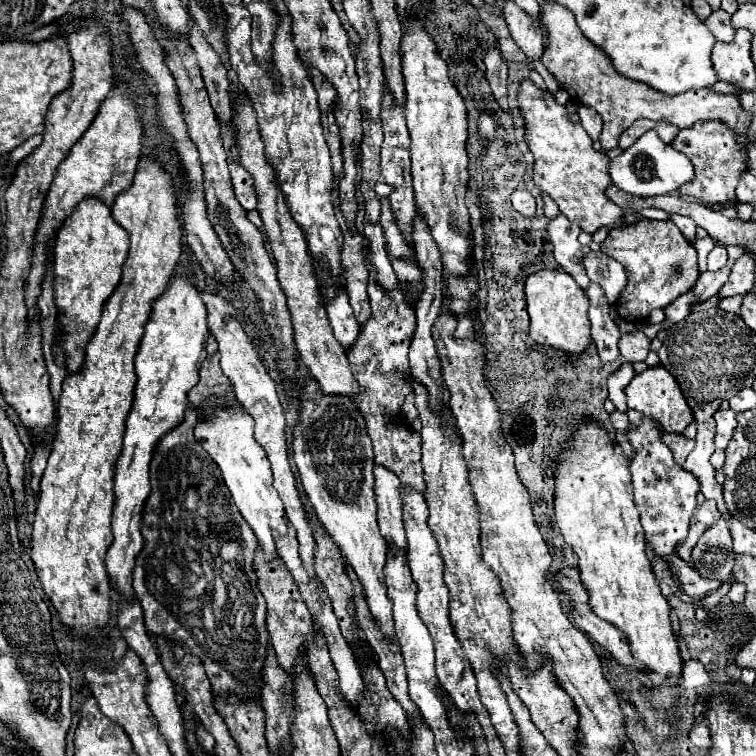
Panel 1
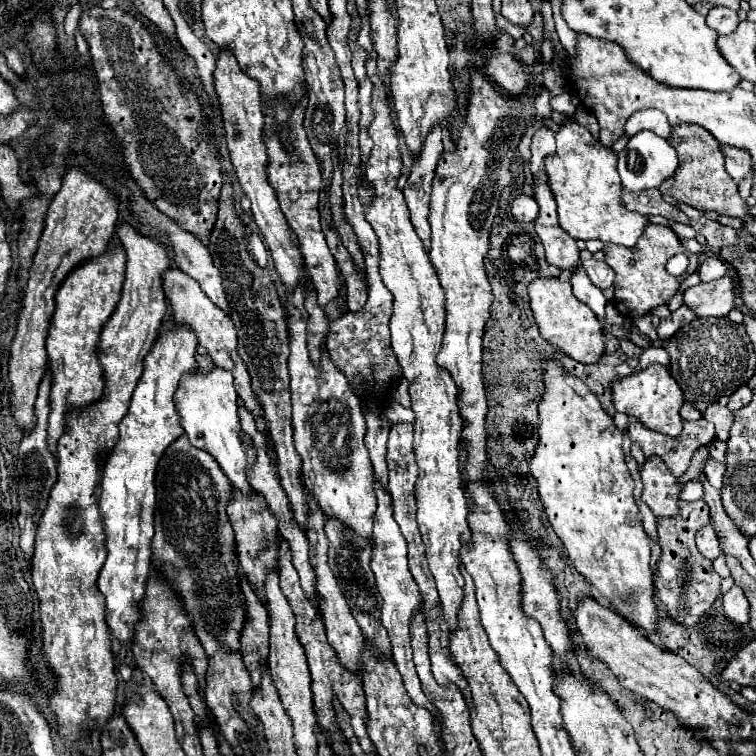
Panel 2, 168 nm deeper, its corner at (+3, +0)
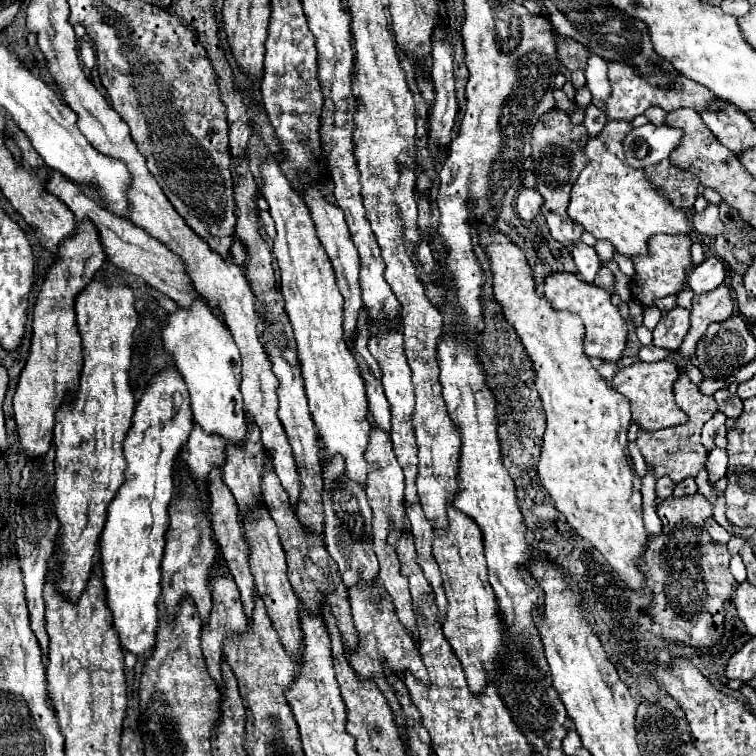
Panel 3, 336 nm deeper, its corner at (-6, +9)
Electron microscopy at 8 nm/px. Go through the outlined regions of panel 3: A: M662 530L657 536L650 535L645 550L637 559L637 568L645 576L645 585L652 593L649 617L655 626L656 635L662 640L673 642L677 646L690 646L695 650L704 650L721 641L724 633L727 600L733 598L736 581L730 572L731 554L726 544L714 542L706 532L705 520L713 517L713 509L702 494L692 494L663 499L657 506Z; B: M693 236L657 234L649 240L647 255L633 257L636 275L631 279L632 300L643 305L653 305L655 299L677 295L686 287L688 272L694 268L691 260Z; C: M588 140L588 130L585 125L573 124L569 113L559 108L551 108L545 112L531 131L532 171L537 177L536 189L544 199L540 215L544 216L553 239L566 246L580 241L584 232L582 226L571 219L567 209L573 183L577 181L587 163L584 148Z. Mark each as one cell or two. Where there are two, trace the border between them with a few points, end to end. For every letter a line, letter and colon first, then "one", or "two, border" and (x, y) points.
A: one
B: one
C: one

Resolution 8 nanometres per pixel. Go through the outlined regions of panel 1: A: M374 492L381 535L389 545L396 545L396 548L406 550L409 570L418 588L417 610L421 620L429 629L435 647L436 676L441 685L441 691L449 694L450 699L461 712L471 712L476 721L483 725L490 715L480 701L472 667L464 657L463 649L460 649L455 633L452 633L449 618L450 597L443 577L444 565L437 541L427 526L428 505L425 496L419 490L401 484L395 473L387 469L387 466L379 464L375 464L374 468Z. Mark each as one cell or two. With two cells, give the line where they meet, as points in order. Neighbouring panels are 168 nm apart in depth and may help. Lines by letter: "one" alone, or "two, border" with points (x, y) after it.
A: two, border (401, 484), (399, 488), (401, 516), (406, 538), (406, 549)

